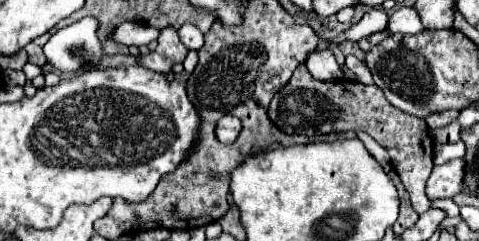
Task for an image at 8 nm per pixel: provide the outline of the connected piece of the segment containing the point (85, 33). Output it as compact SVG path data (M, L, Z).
M87 16L79 22L57 30L43 46L47 60L59 70L89 70L95 68L103 50L95 36L97 20Z

